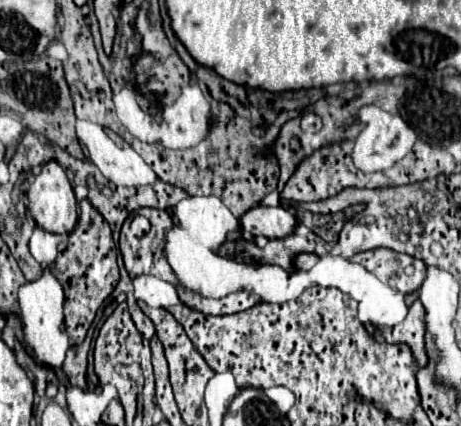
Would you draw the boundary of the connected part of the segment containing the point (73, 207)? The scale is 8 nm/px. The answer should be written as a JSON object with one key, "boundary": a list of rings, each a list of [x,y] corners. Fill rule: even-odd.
{"boundary":[[[52,159],[52,161],[42,165],[42,171],[30,183],[28,201],[30,201],[28,211],[32,213],[38,227],[42,227],[42,229],[46,229],[50,233],[60,233],[60,235],[66,235],[66,233],[70,233],[74,229],[74,225],[78,221],[78,203],[76,203],[72,185],[68,181],[66,169],[58,161]]]}

